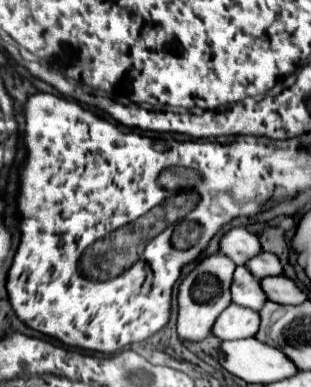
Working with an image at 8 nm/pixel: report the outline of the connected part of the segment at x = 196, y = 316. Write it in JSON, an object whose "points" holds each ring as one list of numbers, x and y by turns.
{"points":[[210,255,202,263,196,265,196,269,186,275,178,289,178,335,184,341,202,341,212,333,212,327,218,319,218,315,232,303,230,297,230,285,232,285,232,273,236,265,226,255]]}

